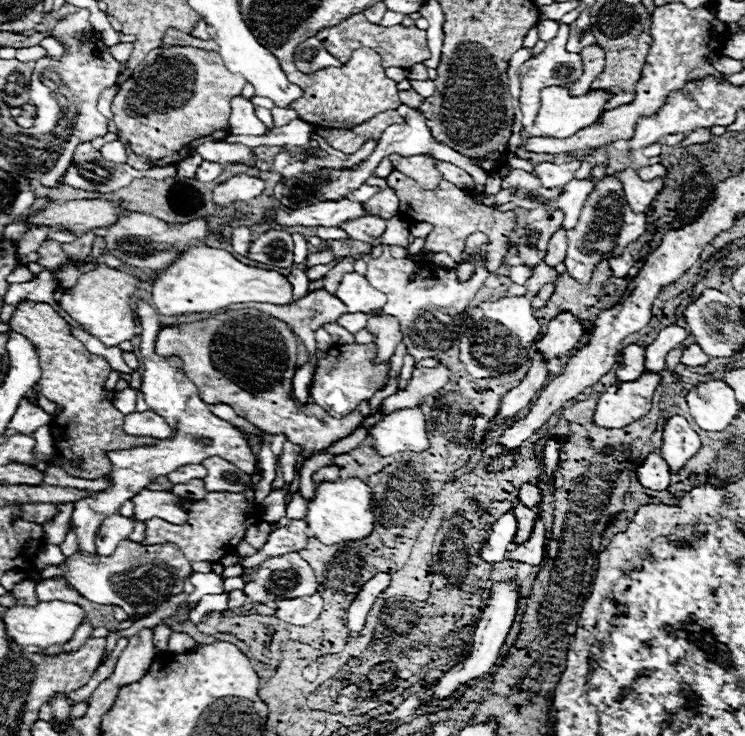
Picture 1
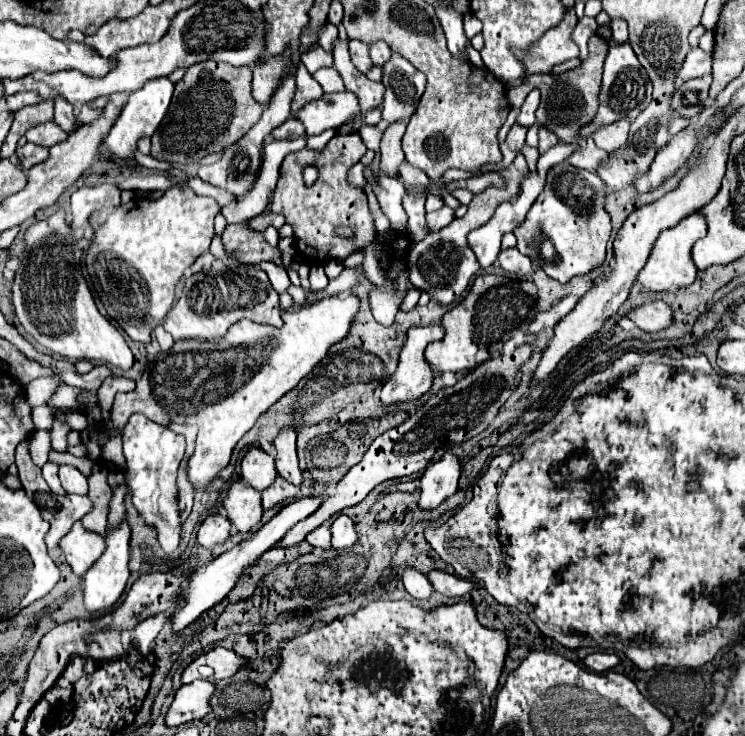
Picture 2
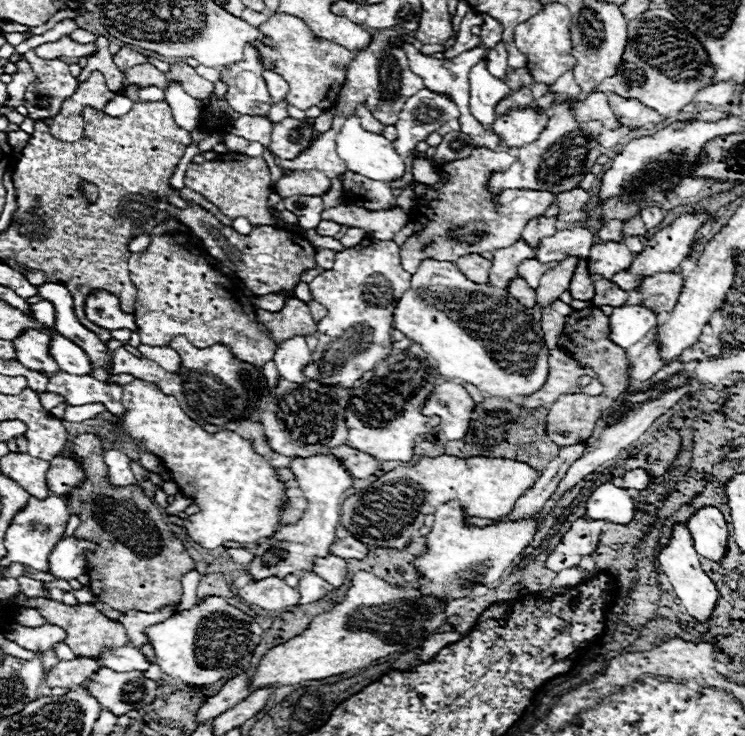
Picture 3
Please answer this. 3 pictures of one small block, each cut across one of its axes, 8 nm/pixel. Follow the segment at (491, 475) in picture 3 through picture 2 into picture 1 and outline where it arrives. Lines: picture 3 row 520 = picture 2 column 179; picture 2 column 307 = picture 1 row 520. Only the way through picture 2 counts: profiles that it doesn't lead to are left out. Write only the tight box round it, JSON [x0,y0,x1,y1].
[308,478,374,546]

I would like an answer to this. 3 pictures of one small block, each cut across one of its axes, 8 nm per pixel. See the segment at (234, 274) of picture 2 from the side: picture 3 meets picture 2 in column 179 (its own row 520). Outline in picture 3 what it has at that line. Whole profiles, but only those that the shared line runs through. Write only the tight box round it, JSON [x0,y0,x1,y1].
[246,454,352,580]

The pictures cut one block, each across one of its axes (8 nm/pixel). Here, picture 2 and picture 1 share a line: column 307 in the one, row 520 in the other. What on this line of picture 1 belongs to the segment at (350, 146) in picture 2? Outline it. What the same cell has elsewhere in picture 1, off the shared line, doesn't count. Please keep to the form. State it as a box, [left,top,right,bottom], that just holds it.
[144,490,262,562]

